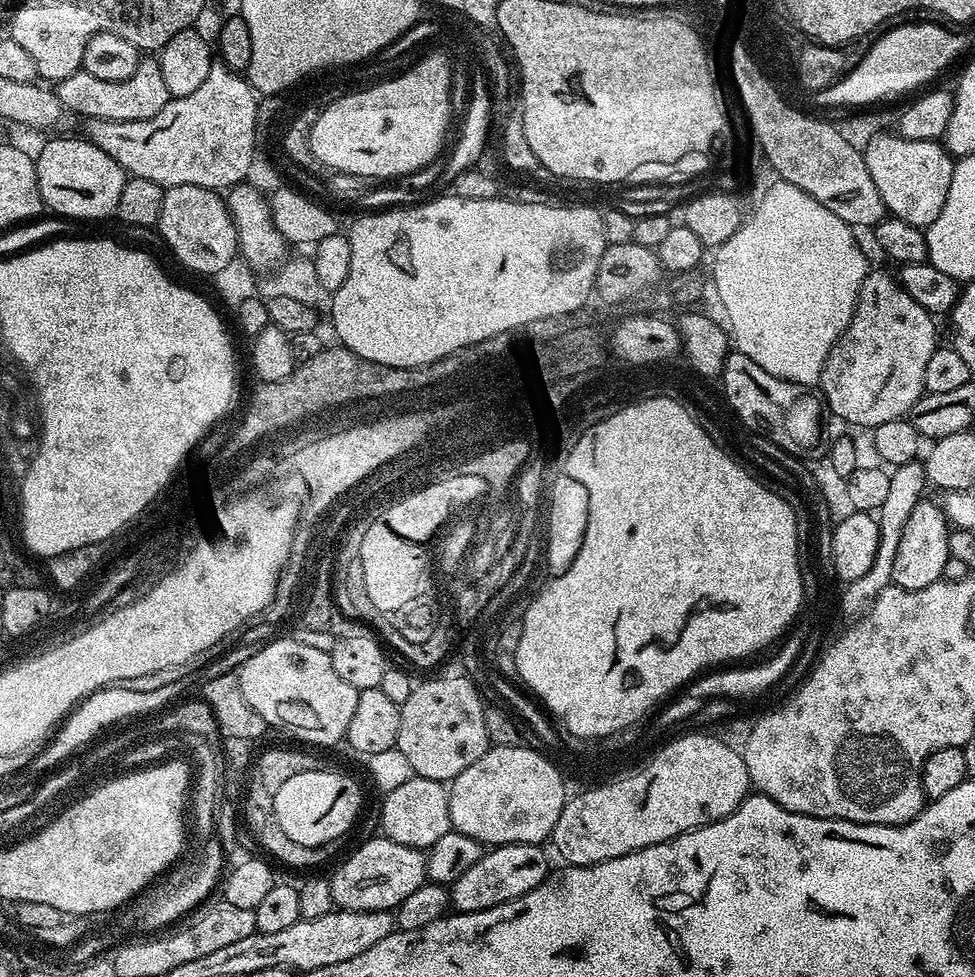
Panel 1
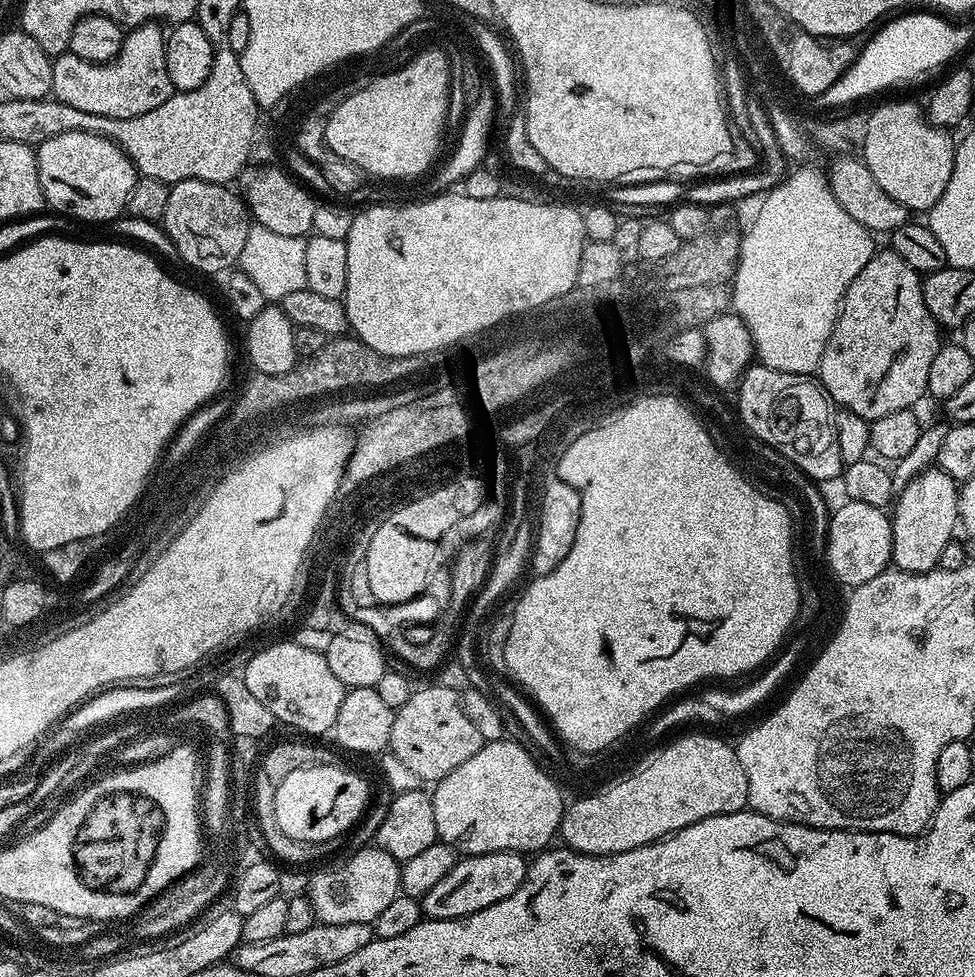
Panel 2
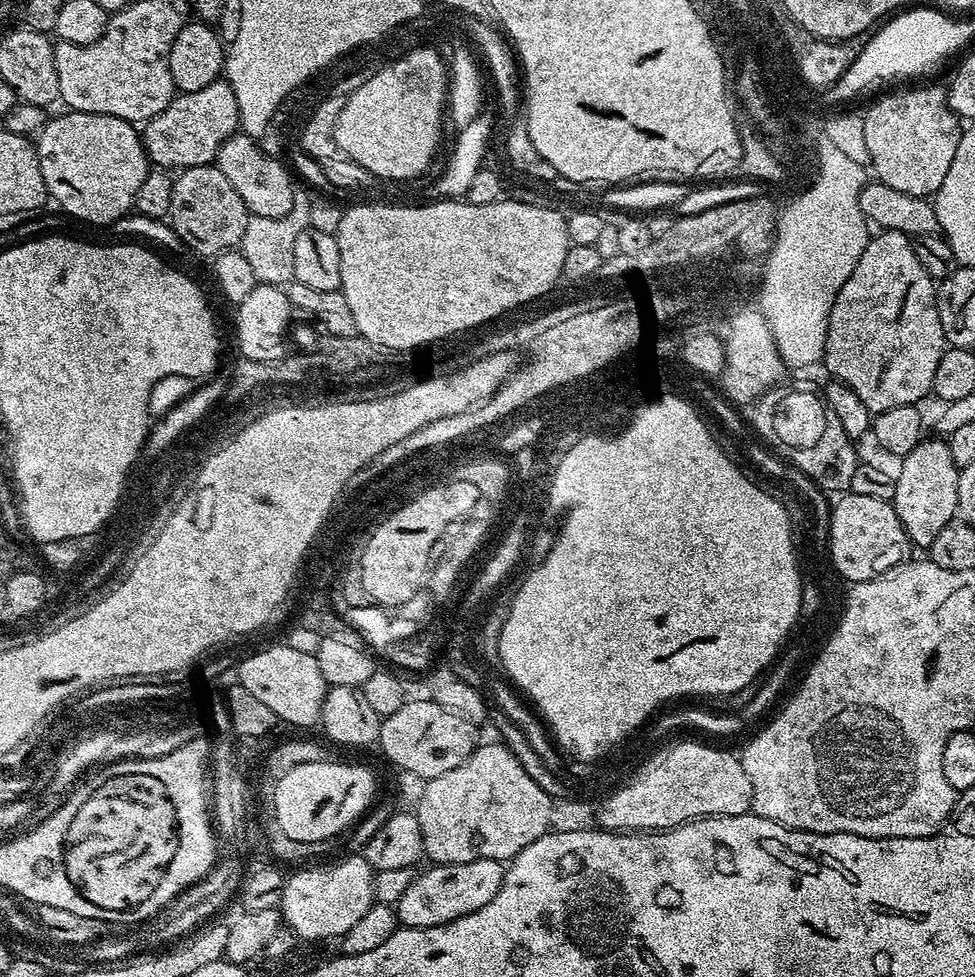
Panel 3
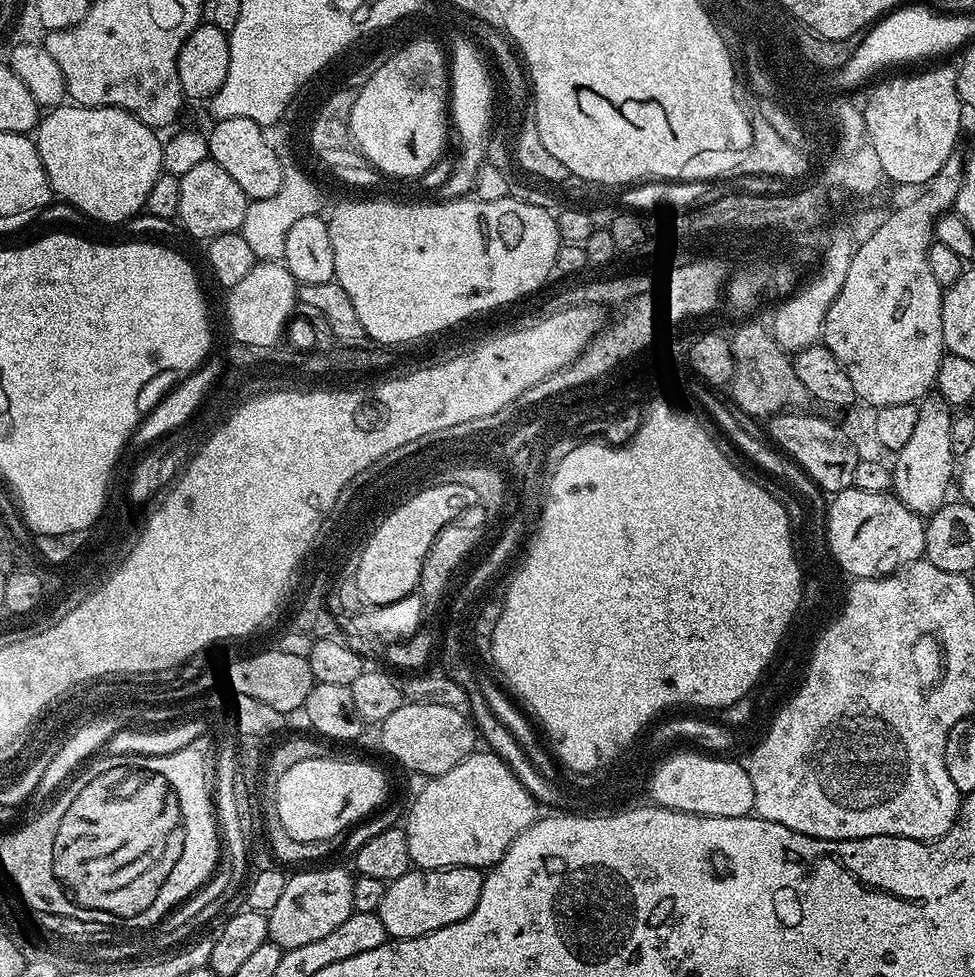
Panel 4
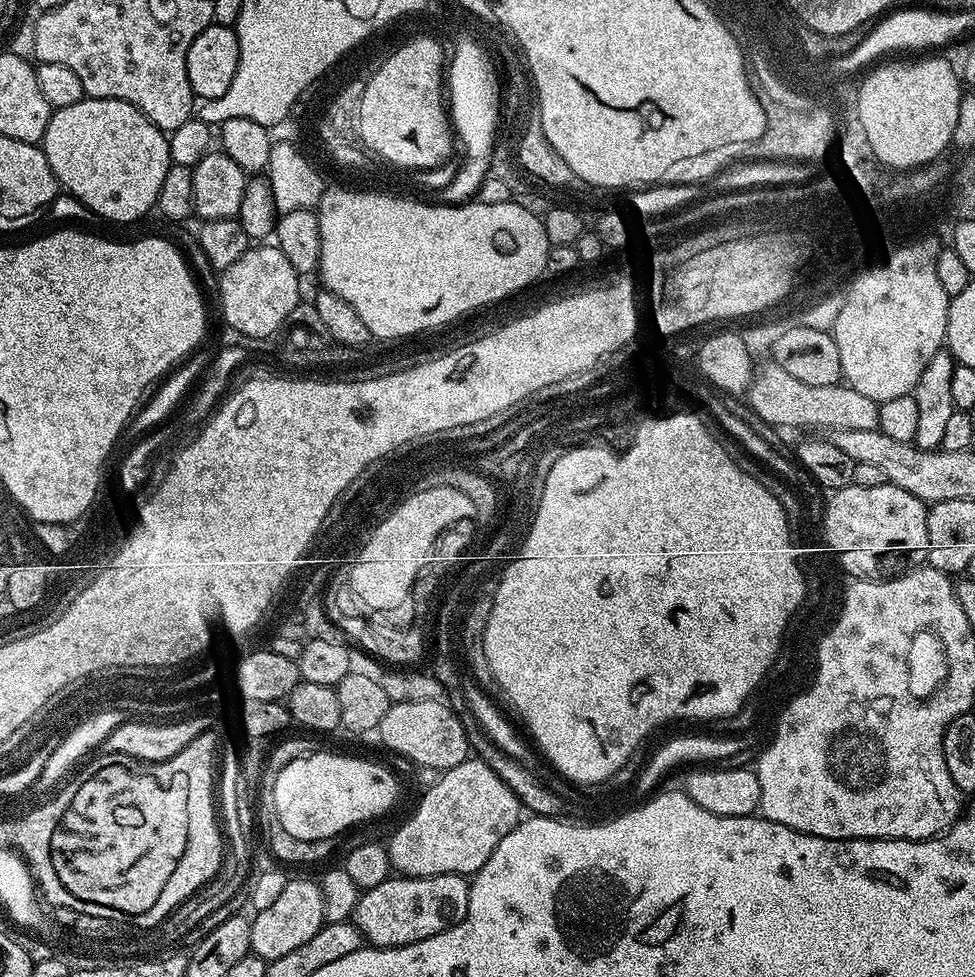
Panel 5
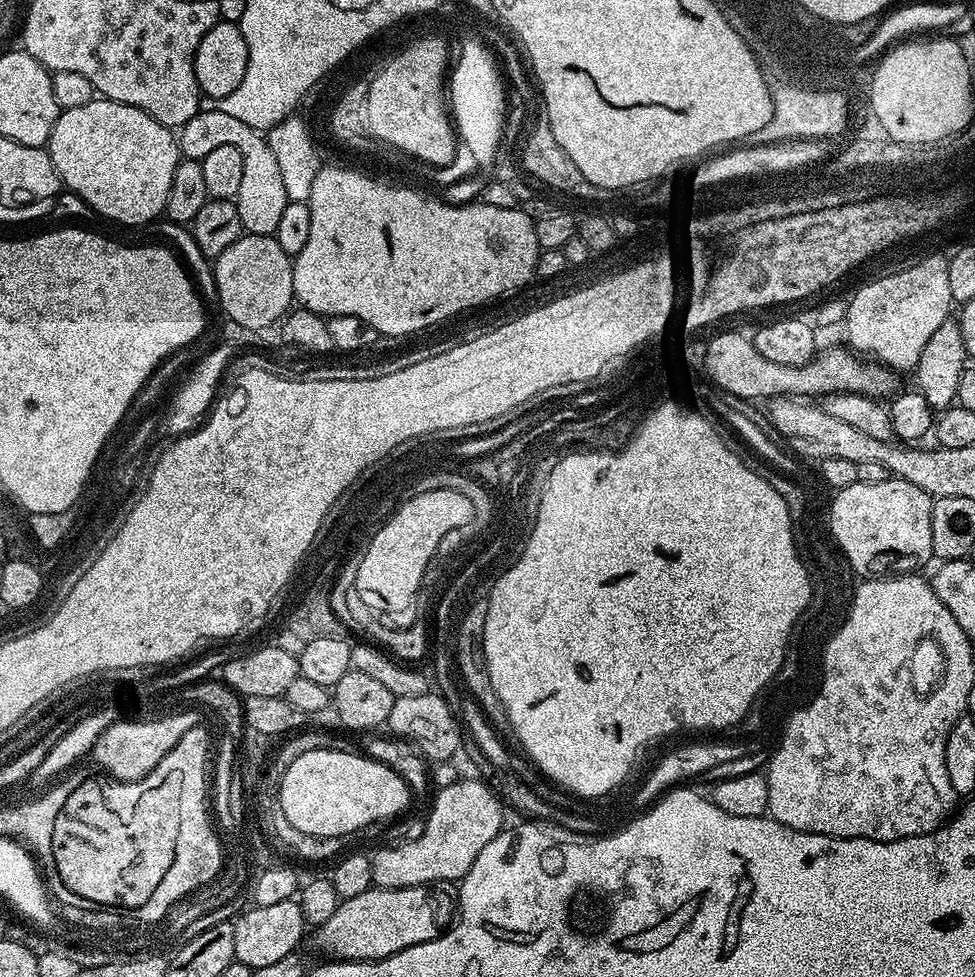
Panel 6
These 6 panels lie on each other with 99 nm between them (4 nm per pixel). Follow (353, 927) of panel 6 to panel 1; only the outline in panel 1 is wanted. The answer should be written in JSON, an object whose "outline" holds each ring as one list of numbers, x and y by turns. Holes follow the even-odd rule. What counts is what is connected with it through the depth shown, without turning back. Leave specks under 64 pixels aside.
{"outline":[[502,844,485,851,481,860,474,862,462,878,458,878,450,885,450,904,456,912,481,912,499,904,510,902,514,898,522,898,534,886,538,886,548,876,550,865,545,849,539,844]]}

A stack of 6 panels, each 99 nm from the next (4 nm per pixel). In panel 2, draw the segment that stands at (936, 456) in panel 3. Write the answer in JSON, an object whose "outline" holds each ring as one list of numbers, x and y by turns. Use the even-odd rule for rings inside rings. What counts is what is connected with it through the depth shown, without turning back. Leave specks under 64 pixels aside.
{"outline":[[935,466,919,472,911,484,899,489,890,512,892,564,899,571,930,572,939,565,942,550,953,543,952,535,958,532,959,496,957,481]]}

